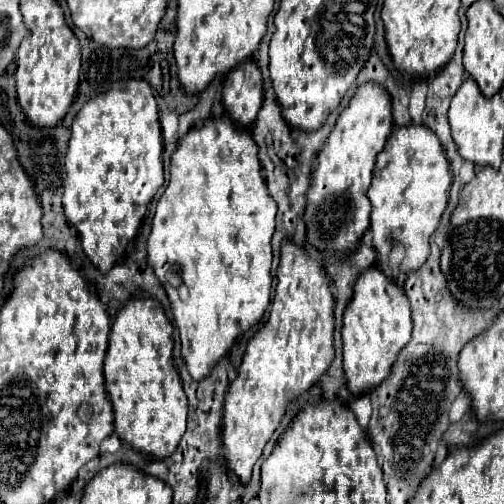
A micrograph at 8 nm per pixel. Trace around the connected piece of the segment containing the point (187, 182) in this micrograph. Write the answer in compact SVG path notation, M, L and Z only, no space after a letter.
M223 114L221 118L211 118L207 120L201 128L191 128L181 140L179 146L171 158L171 168L169 168L169 184L165 188L165 192L161 194L157 208L155 208L155 216L153 216L153 230L151 236L147 240L147 262L153 268L157 280L161 282L163 290L167 292L173 316L175 316L175 324L179 330L179 340L181 340L181 358L189 370L189 374L195 380L203 380L211 374L213 366L233 348L233 344L241 338L241 334L245 334L251 326L255 326L257 322L261 322L267 306L269 306L269 298L271 298L271 238L275 232L275 212L277 212L277 204L273 202L271 194L267 192L265 180L261 176L261 162L257 158L257 144L253 142L251 134L247 130L239 130L237 124Z

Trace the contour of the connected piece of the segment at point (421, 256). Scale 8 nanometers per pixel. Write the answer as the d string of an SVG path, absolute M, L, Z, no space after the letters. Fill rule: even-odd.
M411 124L395 128L389 136L385 148L377 156L377 164L373 170L373 180L367 190L371 200L371 236L373 246L377 250L377 266L391 280L397 280L401 274L413 272L429 256L429 236L439 226L441 214L449 200L451 186L451 170L445 158L443 146L427 126ZM395 244L403 244L405 258L397 268L389 268L385 262L385 254Z

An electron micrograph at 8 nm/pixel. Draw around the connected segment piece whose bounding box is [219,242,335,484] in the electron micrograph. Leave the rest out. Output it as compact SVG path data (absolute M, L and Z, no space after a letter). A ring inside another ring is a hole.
M283 242L271 314L263 328L257 330L255 336L249 340L239 374L225 394L219 462L229 474L235 474L241 484L247 484L251 480L253 464L263 454L263 448L273 436L273 432L279 428L289 404L295 402L313 384L317 384L317 380L327 372L333 360L333 306L335 300L325 270L321 270L321 266L297 244Z

